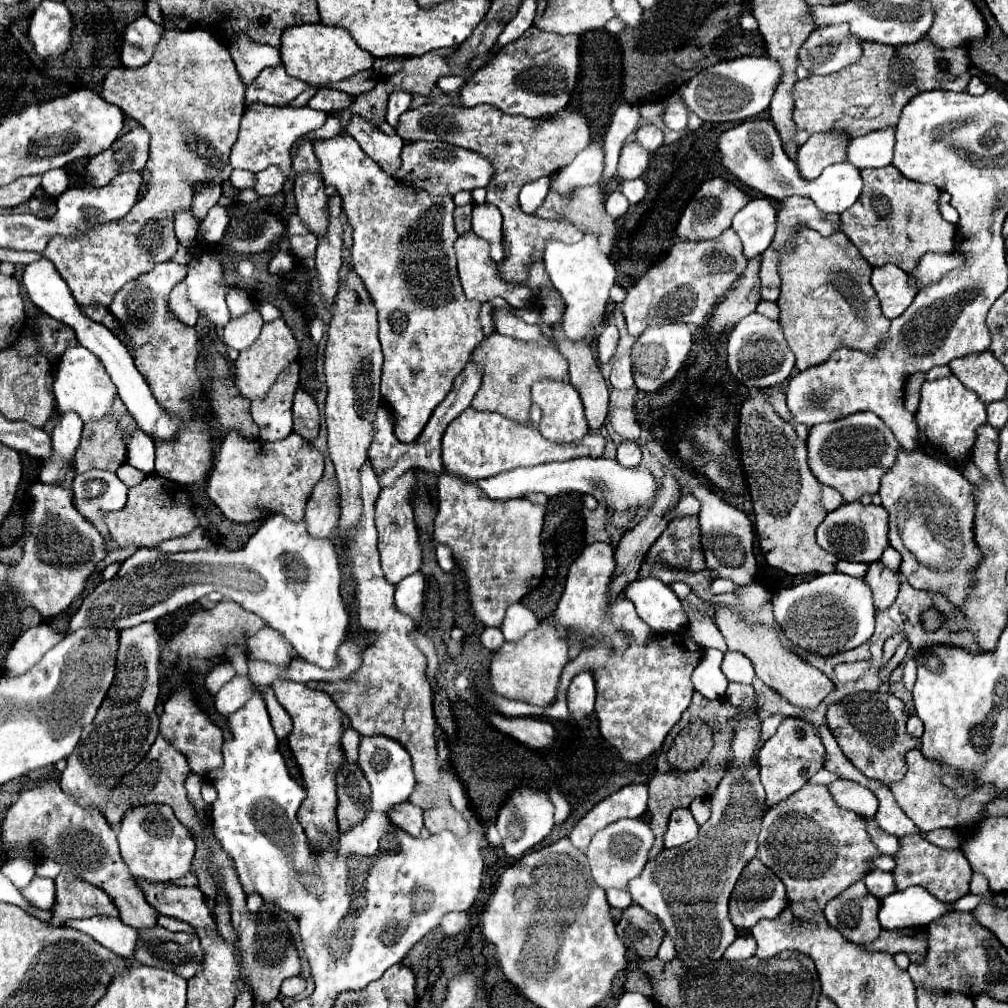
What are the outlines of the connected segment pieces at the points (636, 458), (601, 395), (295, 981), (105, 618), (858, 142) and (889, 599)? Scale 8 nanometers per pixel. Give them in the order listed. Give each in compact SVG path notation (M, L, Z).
M620 442L616 458L624 466L638 466L642 462L642 448L636 442Z
M560 322L552 326L554 338L560 346L560 352L570 364L570 384L582 396L586 408L586 420L592 430L600 430L610 410L610 396L606 380L600 374L598 362L592 356L592 350L586 342L568 342L560 330Z
M294 976L294 978L288 978L288 980L282 982L280 992L282 992L284 996L296 996L296 994L300 994L304 988L306 988L306 980L304 980L302 976Z
M276 514L270 516L242 548L238 550L226 548L224 554L226 556L222 556L222 546L220 546L220 556L216 556L216 546L194 550L194 552L176 552L176 554L164 554L152 548L142 548L126 562L122 562L118 574L112 580L102 582L100 586L96 586L92 594L84 598L82 606L72 616L68 632L74 632L84 626L124 630L124 628L138 626L142 622L154 622L166 614L176 612L182 606L194 604L198 598L214 592L216 588L226 600L238 602L244 610L254 612L264 622L268 622L272 630L280 632L294 646L298 658L316 664L324 670L332 670L340 664L336 652L348 632L346 630L348 614L340 594L340 564L332 540L308 538L308 534L304 534L304 522L288 522L288 518Z
M878 130L850 140L846 160L858 170L884 168L892 162L892 148L894 148L894 130Z
M882 562L870 564L864 582L870 586L874 594L874 606L876 610L886 610L894 604L900 588L900 576L892 570L888 570Z

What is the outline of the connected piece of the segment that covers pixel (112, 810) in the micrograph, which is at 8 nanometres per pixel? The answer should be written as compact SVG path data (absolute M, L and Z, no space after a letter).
M162 736L156 738L156 742L152 744L150 752L146 754L146 758L130 772L122 778L122 782L110 792L108 800L102 804L102 812L106 814L108 822L112 826L120 826L124 812L144 806L144 804L168 804L176 818L190 830L192 838L196 840L198 834L196 830L200 830L200 820L196 818L196 812L192 810L192 806L188 806L188 798L186 798L186 790L184 790L184 778L188 776L190 766L184 758L184 754L176 752L172 748L172 744L168 744L168 740L164 740Z

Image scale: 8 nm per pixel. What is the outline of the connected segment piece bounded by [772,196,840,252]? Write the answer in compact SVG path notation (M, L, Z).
M790 196L782 200L782 208L778 212L778 228L772 242L772 248L776 252L784 250L788 242L792 242L794 226L806 224L812 230L818 230L820 234L828 236L834 234L834 230L840 230L840 214L826 214L816 208L816 204L810 198L802 196Z

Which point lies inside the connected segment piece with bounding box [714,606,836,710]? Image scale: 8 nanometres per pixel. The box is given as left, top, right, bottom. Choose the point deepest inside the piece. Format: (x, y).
(802, 685)

